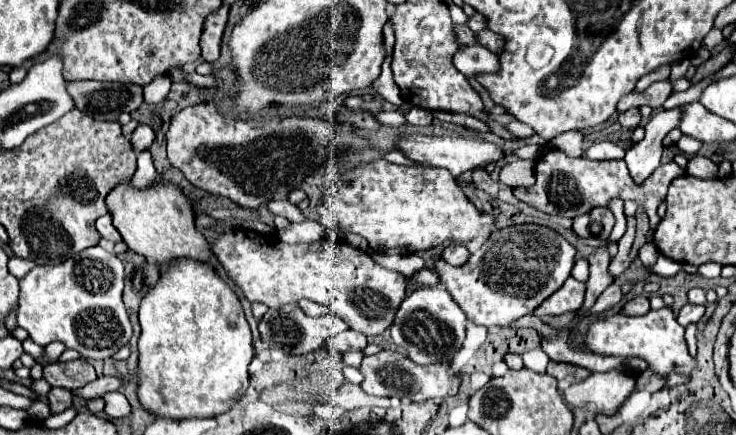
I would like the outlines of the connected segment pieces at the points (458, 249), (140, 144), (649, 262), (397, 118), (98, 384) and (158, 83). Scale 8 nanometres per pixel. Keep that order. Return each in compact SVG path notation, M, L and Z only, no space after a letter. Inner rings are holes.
M453 244L441 252L441 258L451 266L463 266L469 260L469 250L461 244Z
M139 124L131 136L131 144L133 144L135 152L143 152L143 150L149 150L149 146L153 144L153 138L155 138L155 134L153 134L151 126Z
M645 244L645 246L641 246L641 250L639 250L639 260L643 262L643 266L653 266L657 258L659 258L659 250L657 250L655 244Z
M393 110L393 112L381 112L381 114L375 114L375 118L383 124L389 124L389 126L401 126L405 124L405 118L399 110Z
M101 376L101 378L97 378L97 380L93 380L93 382L77 388L77 390L73 390L73 394L75 394L75 396L81 396L81 398L85 398L85 400L93 400L93 398L99 398L99 396L103 396L103 394L107 394L107 392L119 390L123 384L125 384L125 382L123 382L121 378Z
M157 76L151 84L143 86L143 98L147 104L159 104L167 98L169 94L169 86L171 86L171 80L169 76Z

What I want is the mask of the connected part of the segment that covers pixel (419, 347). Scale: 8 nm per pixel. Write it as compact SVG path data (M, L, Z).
M419 286L413 290L397 308L397 314L391 324L393 342L407 350L407 356L417 364L435 364L449 362L453 354L461 348L465 340L465 312L451 298L445 286Z

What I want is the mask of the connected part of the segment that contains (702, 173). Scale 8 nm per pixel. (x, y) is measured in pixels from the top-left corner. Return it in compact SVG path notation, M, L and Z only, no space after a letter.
M693 156L687 164L687 174L697 178L717 178L717 164L705 156Z

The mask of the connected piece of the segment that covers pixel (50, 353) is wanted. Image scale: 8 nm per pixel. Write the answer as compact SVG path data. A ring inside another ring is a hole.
M51 342L51 344L45 348L43 360L45 360L47 364L51 364L51 362L57 362L57 360L59 360L59 356L63 354L63 350L65 350L65 346L63 346L61 342Z

